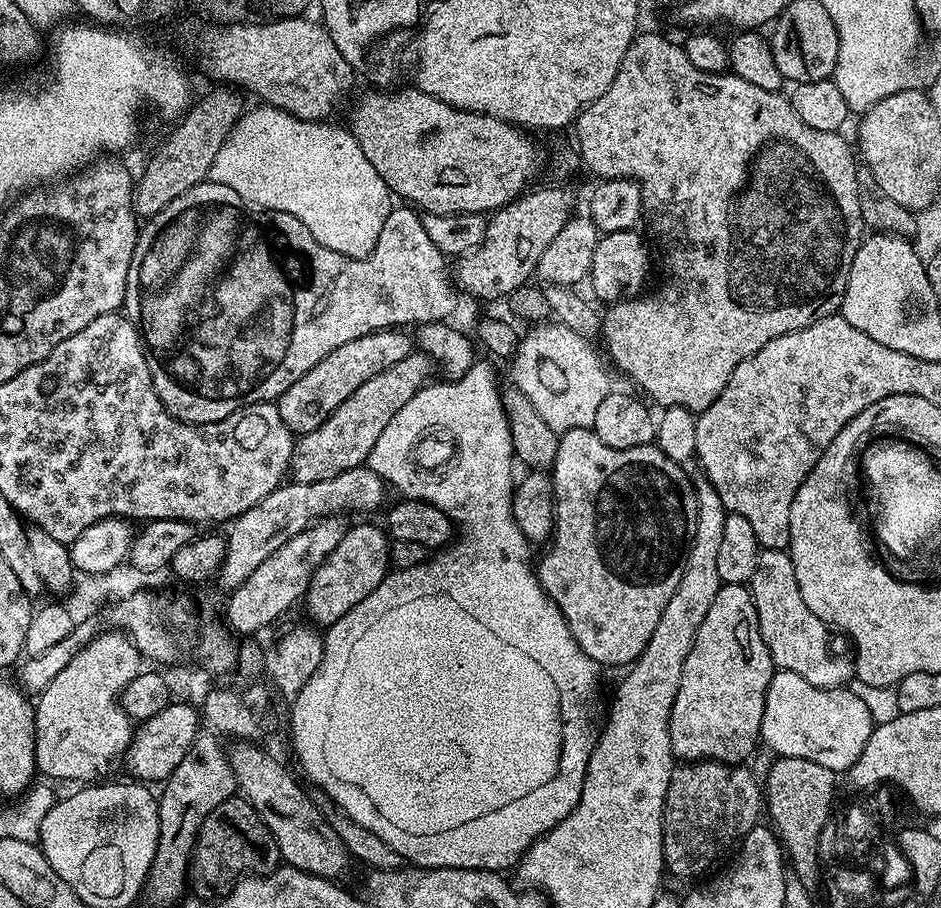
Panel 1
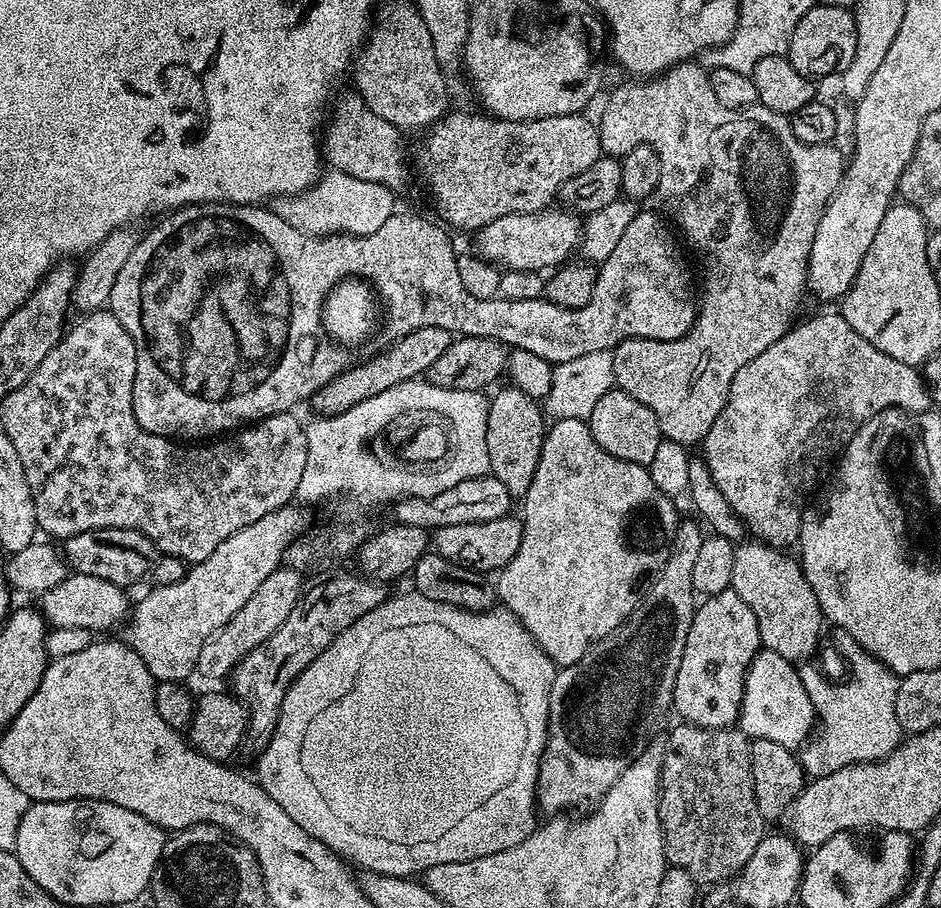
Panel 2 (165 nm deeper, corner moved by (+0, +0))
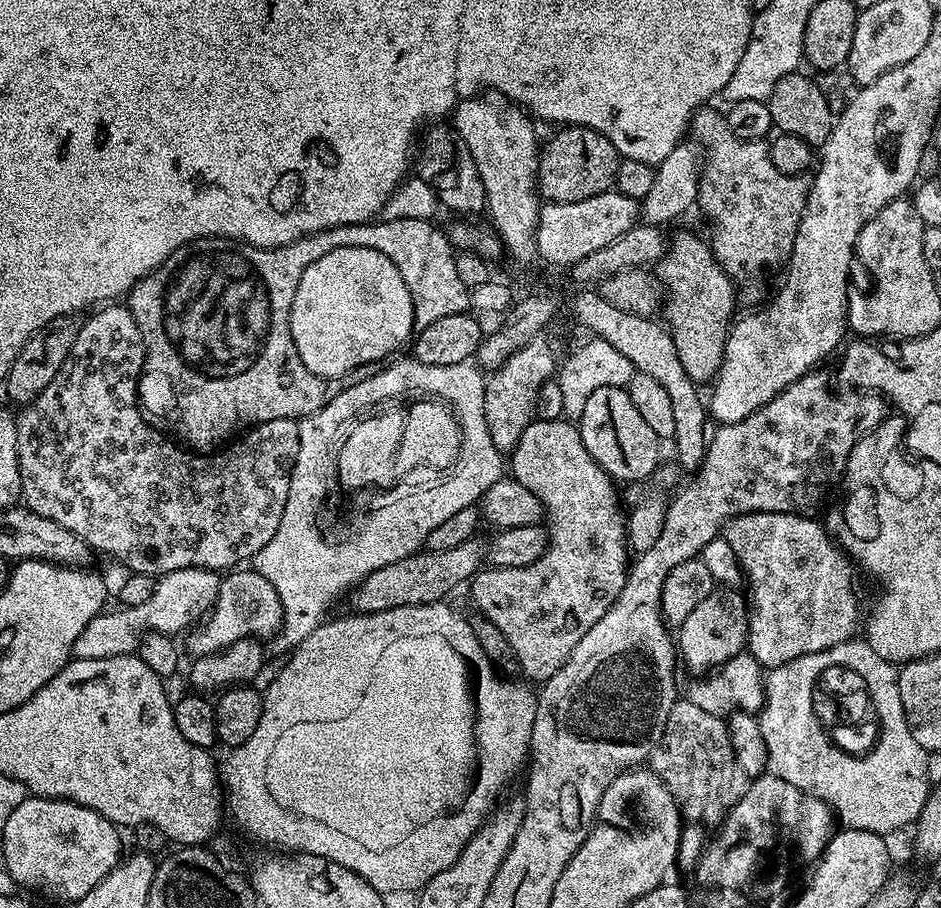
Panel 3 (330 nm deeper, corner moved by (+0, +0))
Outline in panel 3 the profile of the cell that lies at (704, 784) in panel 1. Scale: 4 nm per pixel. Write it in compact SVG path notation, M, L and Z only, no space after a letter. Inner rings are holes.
M687 698L677 699L676 705L670 710L662 738L652 750L650 768L658 778L662 778L666 790L670 790L674 802L680 807L681 817L685 821L696 821L705 826L719 825L740 801L742 794L746 794L750 783L749 773L744 772L738 764L727 723L721 717L702 710L702 706L694 706L694 702Z

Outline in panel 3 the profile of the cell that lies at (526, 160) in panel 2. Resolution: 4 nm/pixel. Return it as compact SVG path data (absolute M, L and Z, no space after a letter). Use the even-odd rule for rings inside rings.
M564 126L540 153L538 191L545 201L553 204L582 202L594 194L609 191L615 185L622 159L620 152L602 133L593 128Z

